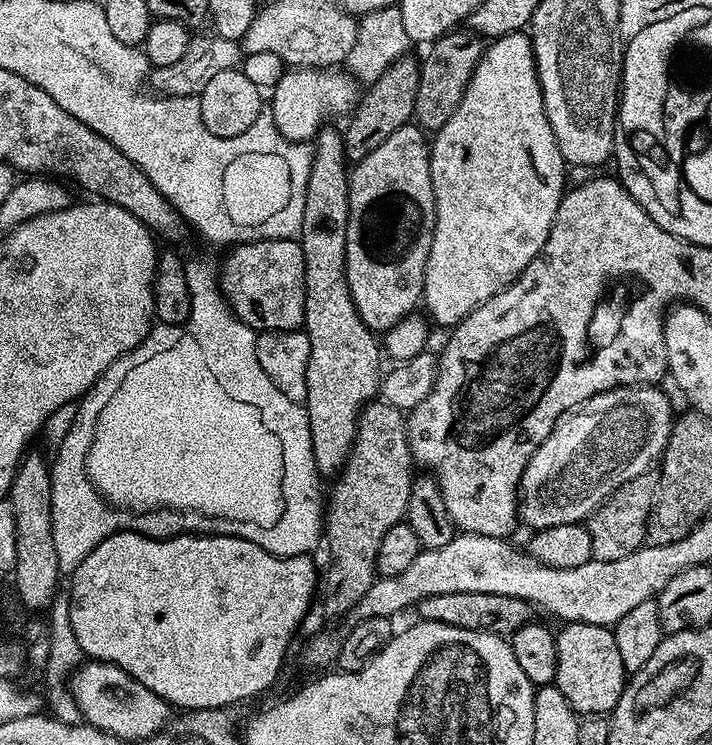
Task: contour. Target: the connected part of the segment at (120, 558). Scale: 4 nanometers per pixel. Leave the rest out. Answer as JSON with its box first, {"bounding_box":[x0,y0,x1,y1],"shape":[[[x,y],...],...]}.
{"bounding_box":[70,532,316,710],"shape":[[[115,532],[112,536],[107,536],[102,542],[98,542],[98,546],[94,546],[94,550],[90,550],[90,554],[86,554],[86,558],[82,558],[82,562],[71,573],[70,584],[71,596],[70,604],[70,623],[74,628],[74,635],[78,638],[78,645],[81,646],[83,655],[88,660],[100,660],[103,664],[113,664],[122,670],[126,670],[126,674],[130,674],[130,678],[134,678],[138,682],[142,682],[142,686],[146,686],[146,690],[150,690],[154,694],[158,694],[158,698],[162,698],[165,702],[176,710],[199,710],[202,708],[223,708],[231,709],[231,704],[240,704],[243,700],[252,700],[255,696],[260,696],[276,679],[280,676],[280,667],[284,664],[284,655],[288,652],[288,647],[292,644],[292,635],[296,632],[296,627],[304,620],[304,615],[308,612],[308,607],[312,604],[312,595],[316,592],[316,564],[312,561],[311,555],[306,556],[275,556],[266,550],[262,550],[262,546],[254,546],[254,542],[250,542],[246,538],[238,538],[237,536],[213,536],[211,534],[185,534],[182,536],[170,536],[166,540],[156,540],[152,536],[143,536],[137,532]]]}

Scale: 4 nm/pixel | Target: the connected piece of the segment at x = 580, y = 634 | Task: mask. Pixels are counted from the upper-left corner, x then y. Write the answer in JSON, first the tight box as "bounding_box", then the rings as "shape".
{"bounding_box":[554,624,626,717],"shape":[[[570,624],[556,632],[558,670],[554,686],[566,694],[566,702],[581,717],[611,714],[618,706],[626,683],[616,633],[603,624]]]}

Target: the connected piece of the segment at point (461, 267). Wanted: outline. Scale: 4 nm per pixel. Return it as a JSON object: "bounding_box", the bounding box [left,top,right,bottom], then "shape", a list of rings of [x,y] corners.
{"bounding_box":[422,31,566,330],"shape":[[[527,31],[495,37],[485,47],[462,102],[458,102],[458,110],[454,110],[450,122],[439,128],[435,136],[428,157],[436,221],[426,262],[422,308],[433,325],[441,324],[448,330],[461,324],[475,308],[494,298],[494,294],[509,288],[522,270],[530,266],[550,234],[566,191],[566,161],[546,114],[536,73],[536,54]]]}

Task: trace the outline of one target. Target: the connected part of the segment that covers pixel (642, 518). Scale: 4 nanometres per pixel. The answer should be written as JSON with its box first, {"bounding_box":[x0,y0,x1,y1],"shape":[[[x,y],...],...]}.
{"bounding_box":[586,475,658,562],"shape":[[[655,475],[639,476],[626,482],[615,494],[588,517],[586,527],[592,539],[592,554],[602,562],[614,562],[618,558],[626,558],[626,554],[645,547],[648,534],[648,515],[656,503],[655,491],[658,480]]]}

